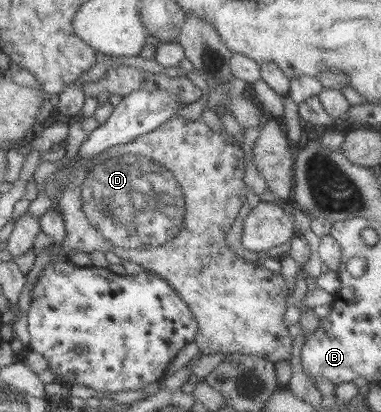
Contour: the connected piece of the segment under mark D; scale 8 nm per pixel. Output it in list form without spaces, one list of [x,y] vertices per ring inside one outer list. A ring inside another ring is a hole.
[[[175,114],[158,128],[133,138],[126,144],[107,148],[92,160],[70,160],[64,168],[52,173],[59,186],[55,209],[64,219],[63,239],[51,248],[35,254],[32,268],[24,276],[24,286],[18,294],[19,316],[27,316],[32,283],[55,254],[113,251],[120,259],[138,264],[142,269],[163,278],[194,315],[197,329],[193,341],[201,354],[237,352],[258,355],[275,363],[289,360],[294,339],[288,333],[283,314],[289,291],[284,278],[251,261],[241,259],[228,248],[225,234],[240,207],[247,203],[242,180],[244,152],[224,131],[213,132],[200,118],[195,121]]]

